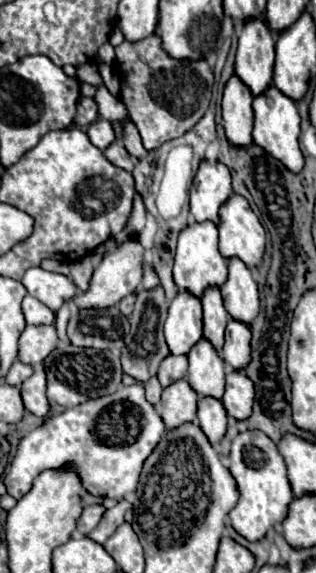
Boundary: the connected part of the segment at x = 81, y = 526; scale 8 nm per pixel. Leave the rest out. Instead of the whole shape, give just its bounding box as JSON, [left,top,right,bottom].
[76,505,104,535]

